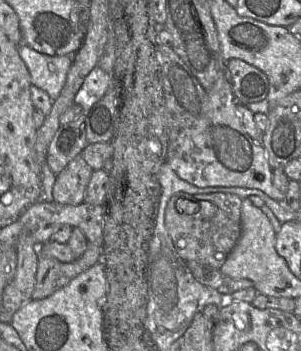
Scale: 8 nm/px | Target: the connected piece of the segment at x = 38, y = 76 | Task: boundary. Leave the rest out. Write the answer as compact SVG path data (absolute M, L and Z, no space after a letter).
M25 43L17 48L21 60L29 71L31 85L44 90L55 101L66 82L72 56L45 55L33 50Z

